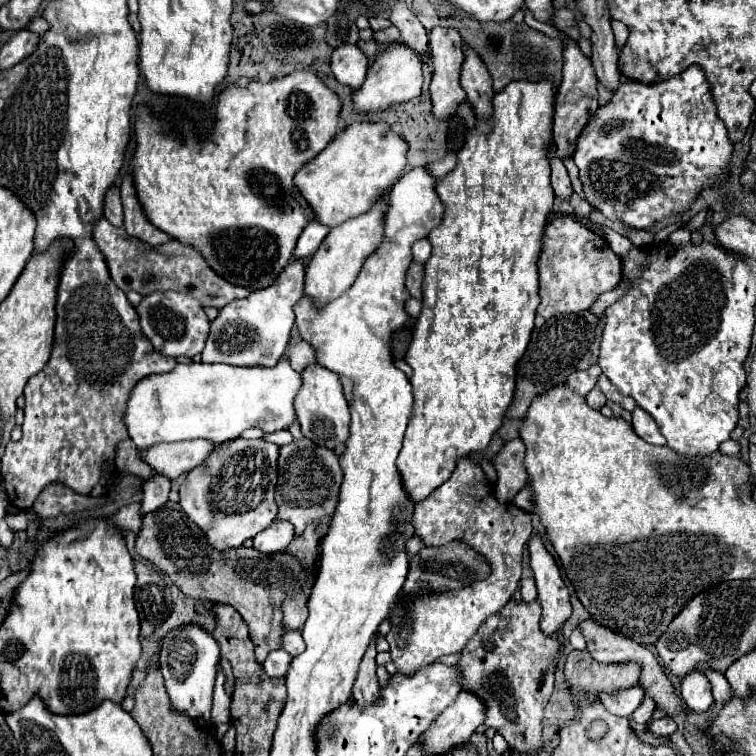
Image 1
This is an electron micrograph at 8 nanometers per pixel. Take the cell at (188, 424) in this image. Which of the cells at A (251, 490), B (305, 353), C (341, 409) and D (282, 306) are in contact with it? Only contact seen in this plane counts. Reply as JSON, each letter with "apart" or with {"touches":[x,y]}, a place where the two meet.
{"A":{"touches":[230,440]},"B":{"touches":[292,364]},"C":{"touches":[296,396]},"D":{"touches":[242,366]}}

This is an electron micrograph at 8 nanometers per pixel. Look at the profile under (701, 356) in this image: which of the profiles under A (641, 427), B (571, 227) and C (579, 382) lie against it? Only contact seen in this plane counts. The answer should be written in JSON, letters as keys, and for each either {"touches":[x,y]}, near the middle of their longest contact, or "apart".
{"A":{"touches":[654,421]},"B":{"touches":[622,269]},"C":{"touches":[600,367]}}

